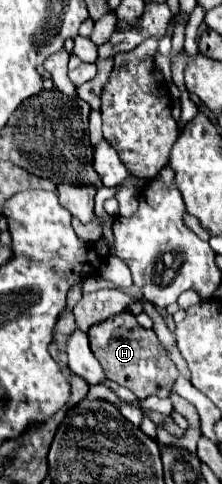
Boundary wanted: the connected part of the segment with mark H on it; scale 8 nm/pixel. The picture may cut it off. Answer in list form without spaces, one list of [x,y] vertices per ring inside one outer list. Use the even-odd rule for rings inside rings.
[[[130,311],[100,321],[98,325],[94,325],[94,329],[88,331],[88,339],[90,339],[90,349],[100,361],[106,379],[120,383],[122,387],[128,387],[138,399],[146,399],[150,395],[168,397],[168,393],[172,391],[170,385],[178,377],[178,369],[164,355],[156,333],[152,329],[140,327]]]

